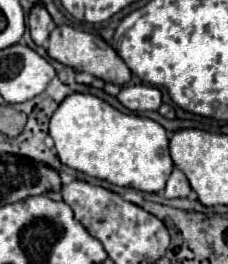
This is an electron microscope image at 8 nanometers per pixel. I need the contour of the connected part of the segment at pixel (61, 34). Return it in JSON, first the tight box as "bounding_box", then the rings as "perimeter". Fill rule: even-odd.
{"bounding_box":[47,24,131,86],"perimeter":[[[65,24],[55,26],[55,28],[51,30],[49,44],[47,44],[47,54],[49,54],[53,60],[57,60],[57,62],[75,68],[77,72],[89,72],[89,74],[93,74],[93,76],[97,76],[97,78],[103,78],[105,82],[113,82],[113,84],[123,86],[123,84],[127,84],[127,82],[131,80],[131,70],[129,70],[129,66],[123,62],[123,58],[119,58],[119,54],[117,54],[111,46],[101,48],[101,46],[95,42],[95,36],[93,36],[93,34],[79,32],[79,30],[75,30],[75,28],[71,28],[71,26],[65,26]]]}

